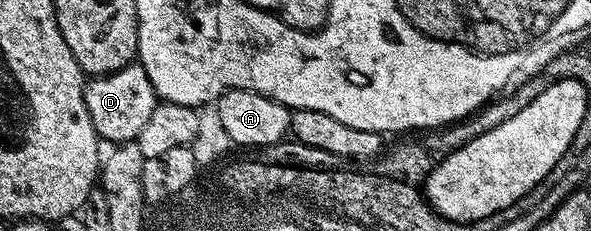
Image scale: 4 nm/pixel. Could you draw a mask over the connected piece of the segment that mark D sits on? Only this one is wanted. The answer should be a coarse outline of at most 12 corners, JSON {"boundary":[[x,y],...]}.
{"boundary":[[137,62],[87,79],[99,141],[137,141],[159,103]]}

